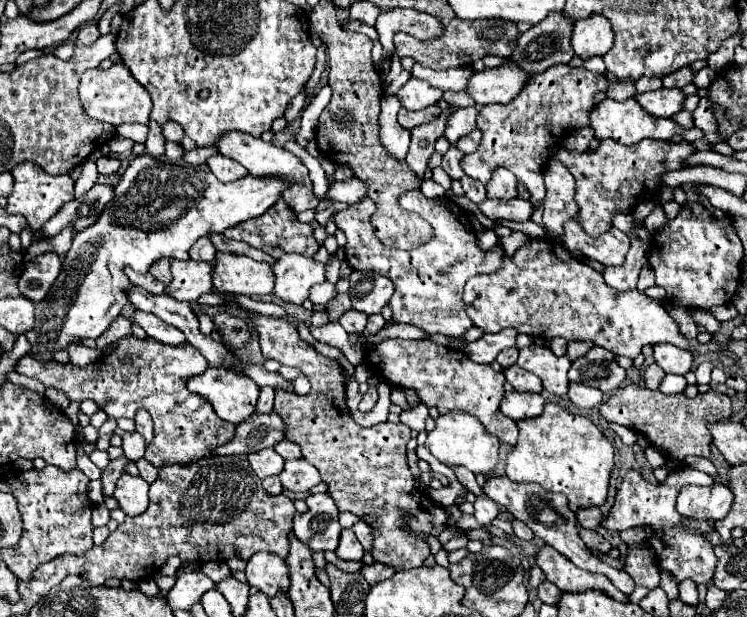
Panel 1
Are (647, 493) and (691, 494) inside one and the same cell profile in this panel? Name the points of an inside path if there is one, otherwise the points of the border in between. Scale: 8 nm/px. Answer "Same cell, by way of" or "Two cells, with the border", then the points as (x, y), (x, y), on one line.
Two cells, with the border (690, 521), (689, 518), (680, 515), (675, 510), (676, 499), (680, 489), (683, 489), (686, 485), (710, 487), (710, 485), (715, 483)

